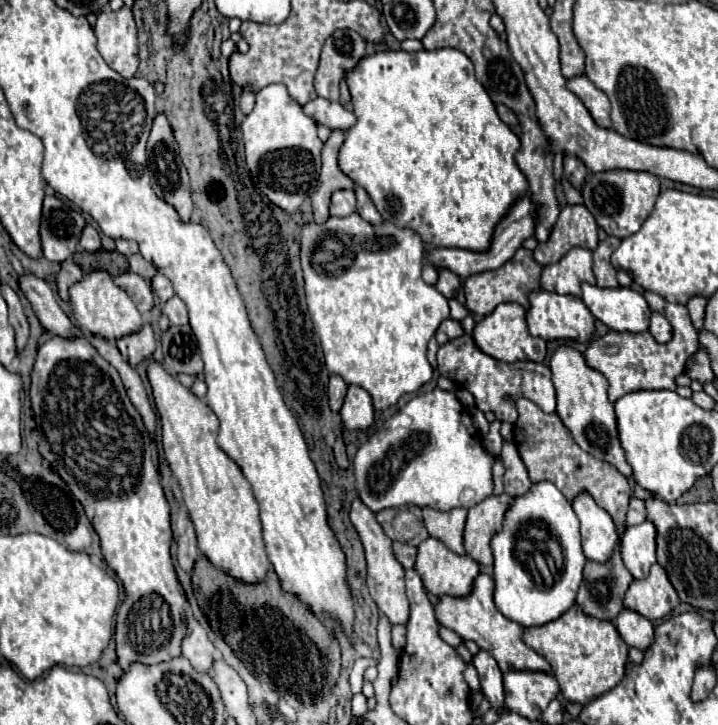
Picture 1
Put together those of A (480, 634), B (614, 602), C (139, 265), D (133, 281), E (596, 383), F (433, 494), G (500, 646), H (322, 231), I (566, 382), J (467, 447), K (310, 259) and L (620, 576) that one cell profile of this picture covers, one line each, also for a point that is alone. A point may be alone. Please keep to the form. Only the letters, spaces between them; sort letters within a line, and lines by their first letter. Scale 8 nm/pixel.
A G
B L
C
D
E I
F J
H K

